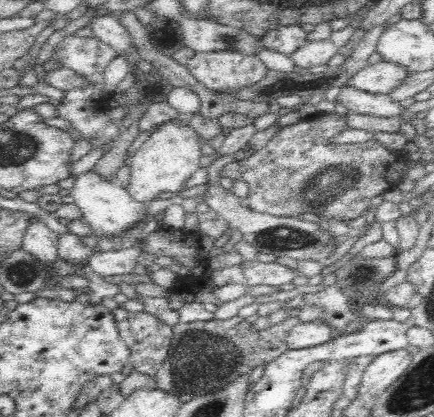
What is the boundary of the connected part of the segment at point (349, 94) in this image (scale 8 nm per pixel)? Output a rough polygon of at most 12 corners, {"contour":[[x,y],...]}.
{"contour":[[342,86],[335,99],[348,111],[359,114],[393,117],[403,106],[387,95],[371,95]]}

